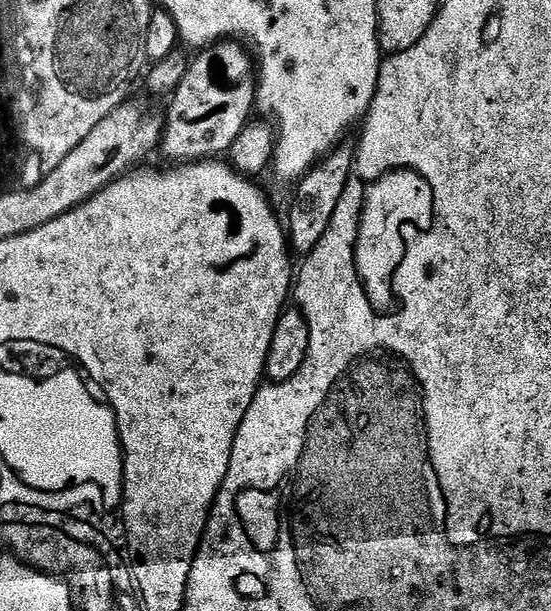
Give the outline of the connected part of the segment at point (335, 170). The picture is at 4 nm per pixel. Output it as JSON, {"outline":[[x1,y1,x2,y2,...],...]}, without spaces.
{"outline":[[344,146,322,158,296,183,297,199,289,210,289,222,287,218,287,241,294,255,304,256,316,248,331,224,331,216,335,216,335,208,339,208,339,200,343,200,343,192,347,188,349,174,353,171,355,157,354,147]]}

